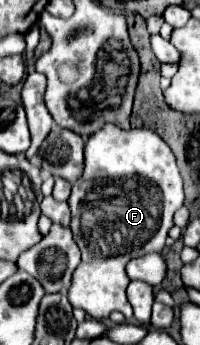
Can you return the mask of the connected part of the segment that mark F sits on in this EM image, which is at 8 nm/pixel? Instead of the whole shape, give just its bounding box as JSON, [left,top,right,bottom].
[68,124,184,320]

